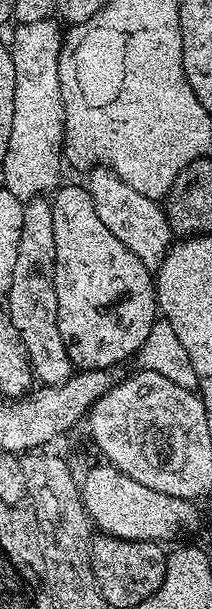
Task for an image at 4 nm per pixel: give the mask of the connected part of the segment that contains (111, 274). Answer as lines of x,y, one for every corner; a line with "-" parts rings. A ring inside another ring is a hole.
84,186
63,187
51,199
53,216
55,217
55,273
53,280
55,281
55,297
57,298
57,312
59,313
59,337
63,337
63,345
67,349
74,368
87,370
116,368
117,363
123,362
124,359
132,360
136,356
137,351
143,345
143,341
147,341
147,333
151,333
151,325
159,317
155,279
150,268
145,267
143,261
139,261
139,257
135,257
135,253
131,253
131,249
127,249
127,245
123,245
123,241
119,241
119,237
115,237
115,233
111,233
111,229
107,229
107,225
103,225
103,221
99,221
99,216
95,214
95,201
91,201
88,190

